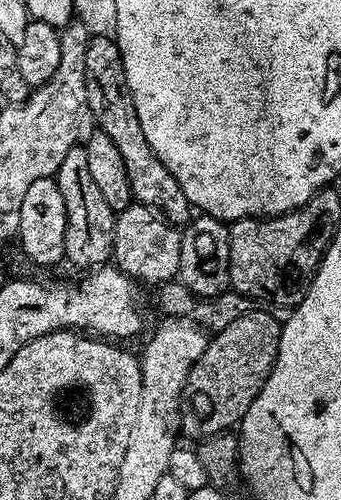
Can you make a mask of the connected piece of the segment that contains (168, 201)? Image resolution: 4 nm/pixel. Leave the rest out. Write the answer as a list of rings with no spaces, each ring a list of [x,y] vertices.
[[[93,36],[86,47],[86,103],[91,120],[96,120],[94,122],[95,128],[101,129],[106,135],[110,135],[111,141],[122,154],[122,163],[126,163],[126,176],[130,178],[133,202],[149,205],[169,225],[177,227],[187,225],[194,216],[194,206],[186,199],[182,187],[178,187],[178,179],[174,179],[174,175],[170,175],[168,168],[154,155],[150,143],[146,143],[146,135],[142,132],[142,123],[138,123],[138,111],[134,111],[134,103],[126,83],[126,71],[122,67],[122,55],[113,39]]]

